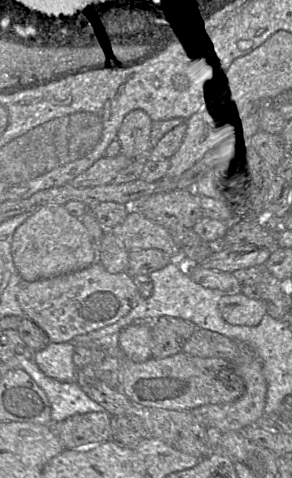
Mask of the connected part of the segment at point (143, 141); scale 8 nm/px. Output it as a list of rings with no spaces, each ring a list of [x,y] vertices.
[[[134,110],[124,119],[117,139],[121,144],[121,154],[136,159],[150,151],[150,137],[153,121],[143,110]]]

